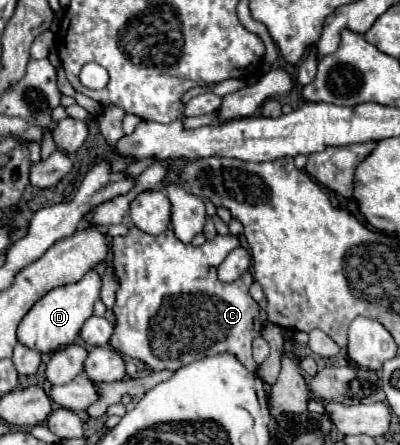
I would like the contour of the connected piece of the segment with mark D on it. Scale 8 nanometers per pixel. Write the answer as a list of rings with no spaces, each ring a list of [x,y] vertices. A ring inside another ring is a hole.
[[[88,271],[78,283],[56,287],[48,291],[20,321],[18,341],[30,349],[36,349],[42,355],[54,353],[70,345],[78,337],[84,321],[92,315],[94,301],[100,297],[100,285],[102,285],[100,275],[96,271]]]

